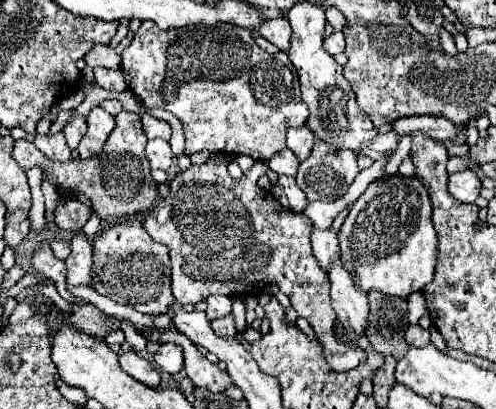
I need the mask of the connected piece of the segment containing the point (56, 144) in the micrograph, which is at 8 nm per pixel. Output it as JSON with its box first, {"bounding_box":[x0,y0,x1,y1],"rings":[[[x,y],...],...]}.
{"bounding_box":[33,133,71,161],"rings":[[[55,133],[55,135],[35,135],[35,141],[33,143],[49,159],[55,159],[55,161],[69,161],[71,159],[71,149],[65,143],[63,133]]]}

